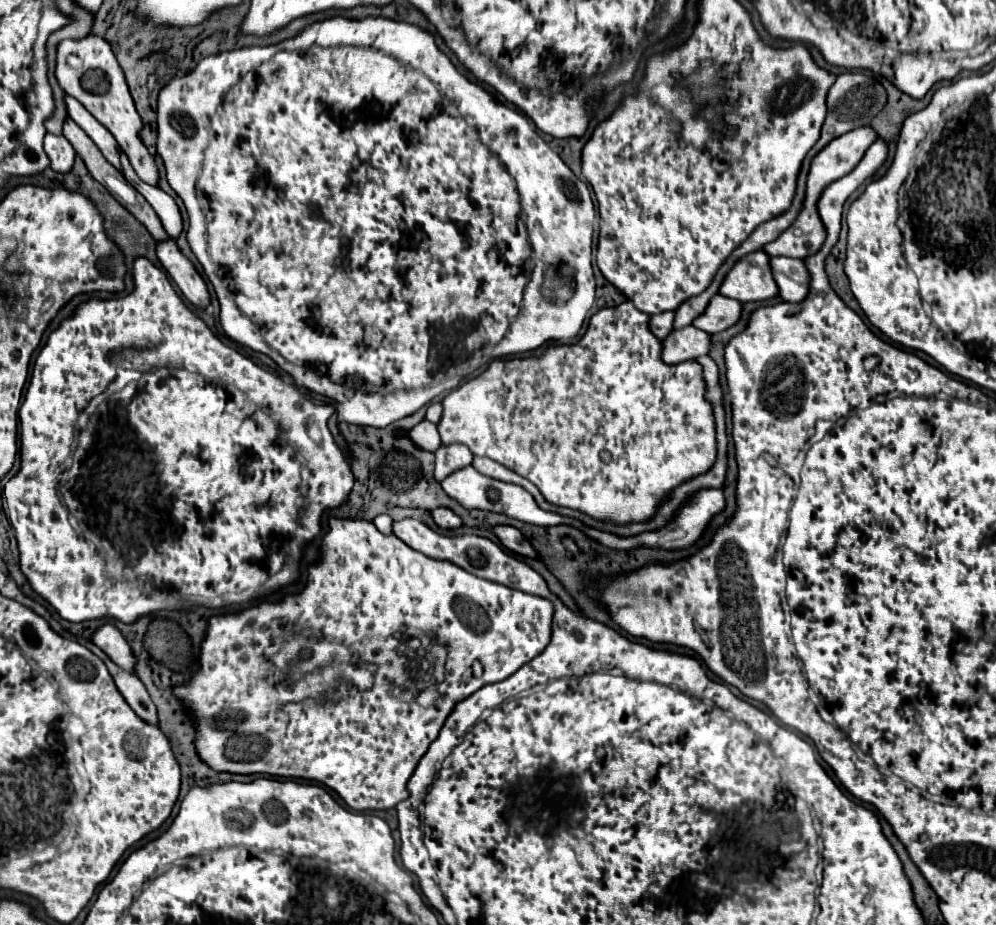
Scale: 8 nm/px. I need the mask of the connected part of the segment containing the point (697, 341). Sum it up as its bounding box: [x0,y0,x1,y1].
[662,326,712,364]

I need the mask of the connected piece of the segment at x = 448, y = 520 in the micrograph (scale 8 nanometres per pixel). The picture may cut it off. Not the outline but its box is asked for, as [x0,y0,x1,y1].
[432,508,462,530]

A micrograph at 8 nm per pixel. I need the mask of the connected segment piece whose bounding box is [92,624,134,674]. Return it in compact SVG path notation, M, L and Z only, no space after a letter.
M106 624L96 630L92 642L108 656L114 664L118 664L124 672L134 674L134 652L130 652L130 644L120 634L118 628Z

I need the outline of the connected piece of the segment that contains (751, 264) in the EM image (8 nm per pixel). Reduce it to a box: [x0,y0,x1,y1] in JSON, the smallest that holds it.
[722,250,778,302]

